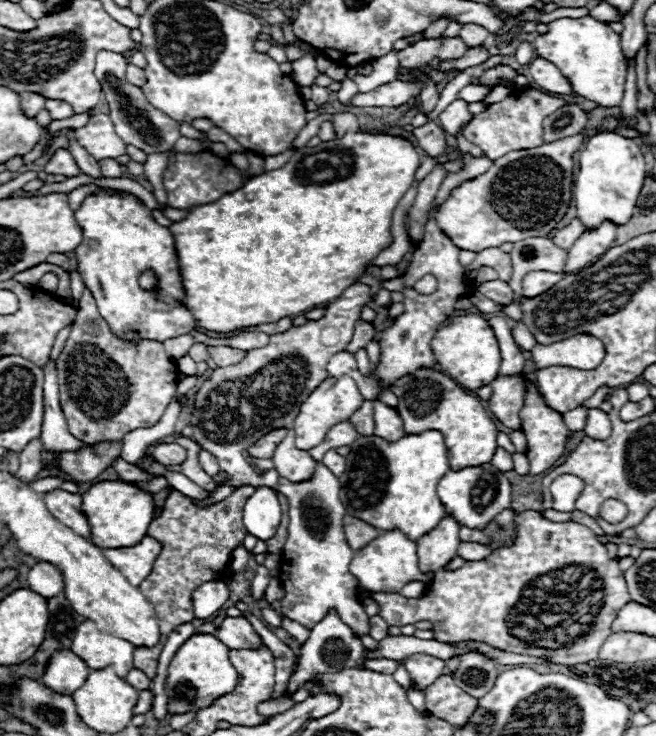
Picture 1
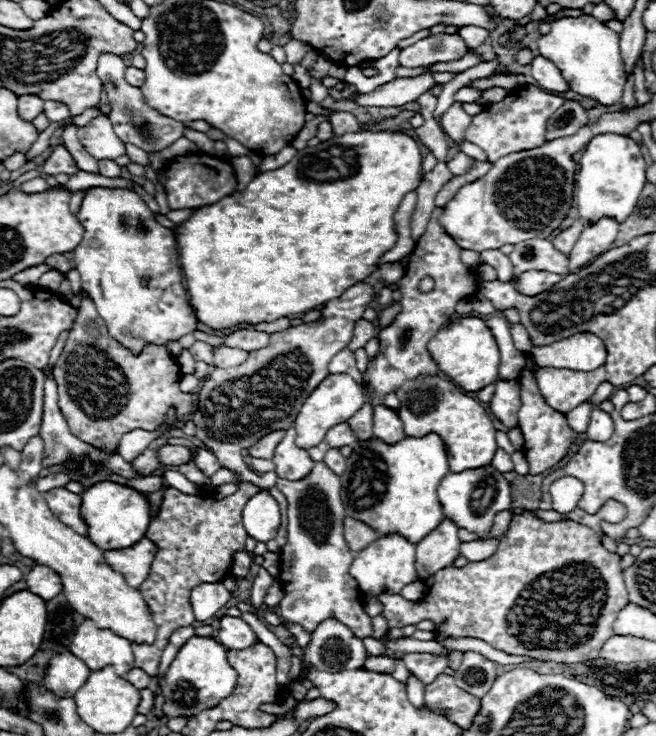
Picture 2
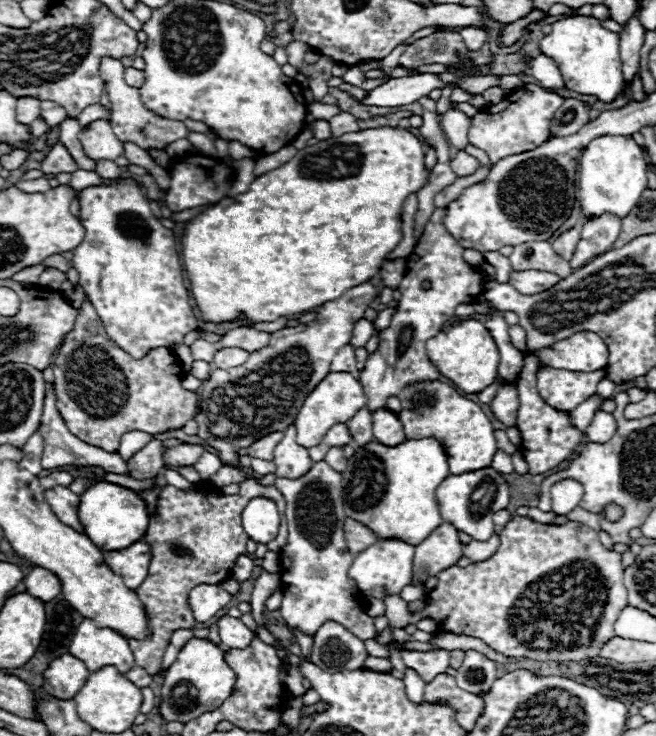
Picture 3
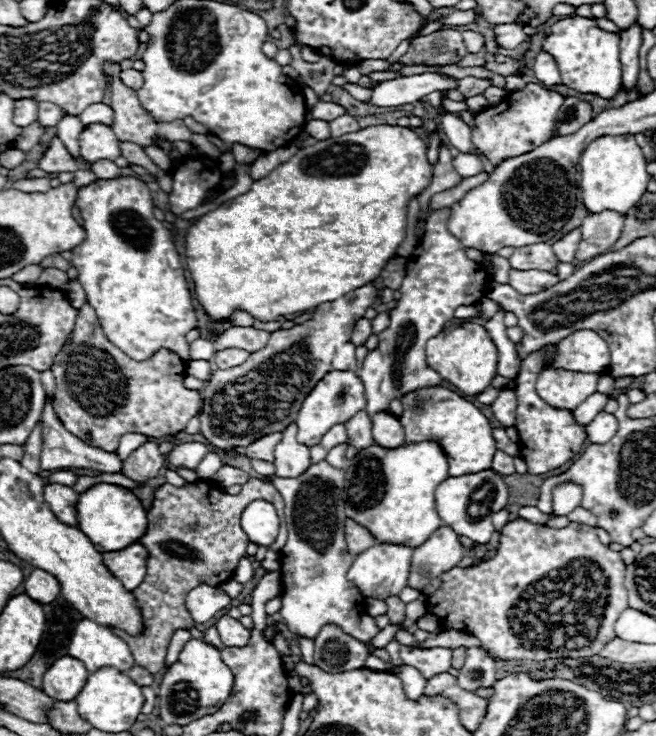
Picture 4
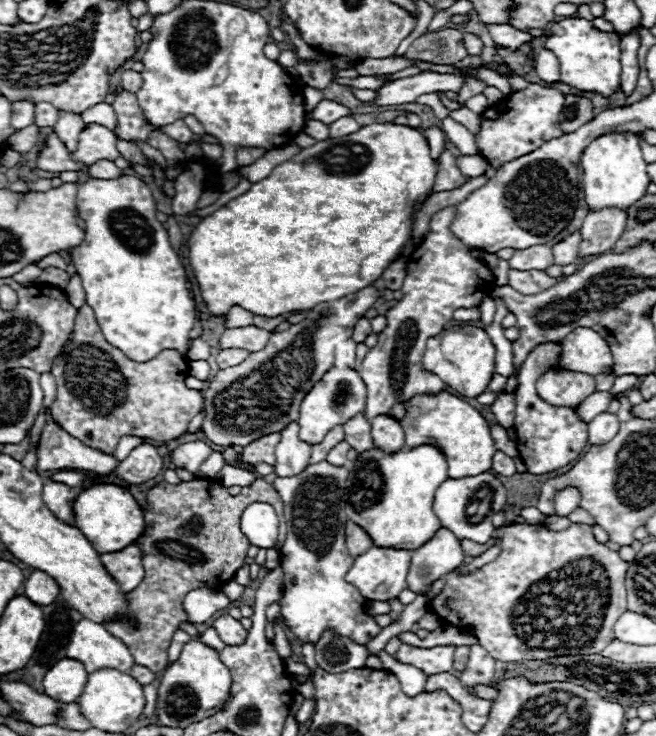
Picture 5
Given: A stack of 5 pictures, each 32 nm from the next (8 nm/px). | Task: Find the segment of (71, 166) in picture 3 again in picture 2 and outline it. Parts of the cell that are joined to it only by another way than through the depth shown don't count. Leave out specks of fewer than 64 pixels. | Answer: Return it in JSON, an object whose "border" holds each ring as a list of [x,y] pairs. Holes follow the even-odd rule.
{"border":[[[58,146],[50,158],[46,160],[46,164],[42,166],[42,172],[46,174],[76,174],[78,172],[78,166],[74,162],[74,158],[70,156],[70,152],[64,148],[64,146]]]}

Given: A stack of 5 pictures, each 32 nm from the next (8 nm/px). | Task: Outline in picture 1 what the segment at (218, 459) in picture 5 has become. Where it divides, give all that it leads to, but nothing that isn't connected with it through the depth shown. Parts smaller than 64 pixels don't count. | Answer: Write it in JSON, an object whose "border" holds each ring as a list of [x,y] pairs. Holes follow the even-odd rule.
{"border":[[[206,450],[200,452],[200,464],[202,464],[204,472],[209,476],[218,474],[218,462],[216,462],[216,458],[210,452],[206,452]]]}

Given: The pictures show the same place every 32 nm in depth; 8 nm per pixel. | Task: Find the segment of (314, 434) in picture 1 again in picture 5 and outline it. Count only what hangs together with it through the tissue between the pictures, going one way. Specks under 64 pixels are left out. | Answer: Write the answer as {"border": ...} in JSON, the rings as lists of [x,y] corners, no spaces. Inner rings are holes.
{"border":[[[332,368],[328,370],[320,382],[314,384],[314,388],[306,394],[300,406],[300,416],[298,416],[298,426],[300,426],[300,438],[302,442],[318,444],[330,432],[334,426],[348,422],[352,416],[358,412],[364,412],[366,406],[366,386],[362,378],[358,376],[356,370],[340,370]]]}

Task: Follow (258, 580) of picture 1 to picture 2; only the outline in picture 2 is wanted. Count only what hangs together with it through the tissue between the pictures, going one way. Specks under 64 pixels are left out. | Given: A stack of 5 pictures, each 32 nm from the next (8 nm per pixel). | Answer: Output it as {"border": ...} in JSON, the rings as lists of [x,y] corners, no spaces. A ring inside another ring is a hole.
{"border":[[[260,568],[258,576],[256,576],[254,582],[252,582],[252,594],[250,594],[250,596],[252,596],[252,602],[254,602],[254,607],[257,611],[261,611],[262,602],[264,602],[264,596],[266,596],[266,590],[270,588],[272,580],[274,580],[274,576],[270,576],[266,568]]]}

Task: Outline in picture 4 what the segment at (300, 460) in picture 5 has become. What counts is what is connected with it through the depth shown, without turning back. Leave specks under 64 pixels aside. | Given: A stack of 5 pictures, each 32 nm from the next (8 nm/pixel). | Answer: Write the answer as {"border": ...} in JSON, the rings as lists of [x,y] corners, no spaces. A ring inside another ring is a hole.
{"border":[[[290,424],[282,434],[282,442],[276,446],[274,454],[274,466],[276,476],[280,478],[296,478],[298,474],[304,474],[306,468],[310,468],[310,448],[298,444],[296,440],[296,424]]]}

